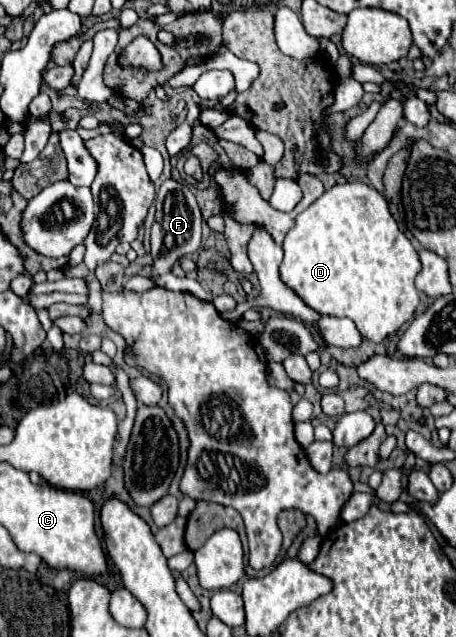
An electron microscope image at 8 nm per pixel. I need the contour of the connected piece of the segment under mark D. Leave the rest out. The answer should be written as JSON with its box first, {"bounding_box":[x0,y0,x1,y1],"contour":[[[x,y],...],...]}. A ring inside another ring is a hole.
{"bounding_box":[280,183,422,343],"contour":[[[344,183],[324,191],[296,217],[296,225],[288,231],[282,247],[284,261],[280,265],[280,279],[320,315],[352,319],[360,335],[372,343],[382,343],[396,333],[414,315],[420,303],[414,287],[414,279],[422,267],[418,253],[410,239],[398,229],[384,195],[370,185]]]}

